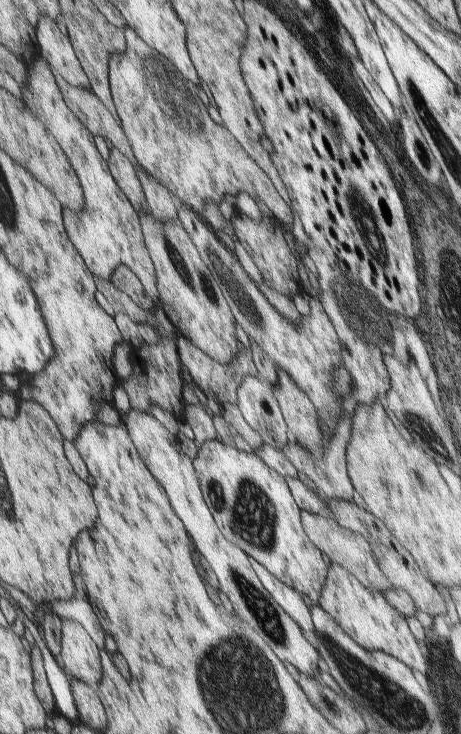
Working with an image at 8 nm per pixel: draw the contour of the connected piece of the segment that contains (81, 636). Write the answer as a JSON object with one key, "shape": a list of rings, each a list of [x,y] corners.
{"shape":[[[64,621],[64,654],[62,665],[71,678],[89,685],[99,685],[104,678],[100,646],[80,622]]]}

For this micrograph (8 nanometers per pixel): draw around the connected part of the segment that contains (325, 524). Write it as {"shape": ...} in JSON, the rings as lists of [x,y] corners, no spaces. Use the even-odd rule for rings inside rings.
{"shape":[[[303,511],[303,523],[310,538],[312,538],[312,542],[315,542],[321,552],[328,556],[332,564],[343,566],[355,574],[369,589],[383,592],[393,588],[388,578],[378,568],[376,558],[372,554],[372,548],[370,548],[370,544],[363,536],[342,528],[332,516],[318,516],[310,511]]]}

